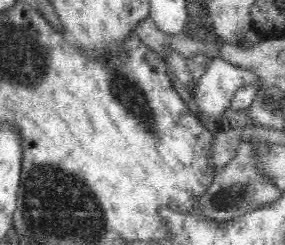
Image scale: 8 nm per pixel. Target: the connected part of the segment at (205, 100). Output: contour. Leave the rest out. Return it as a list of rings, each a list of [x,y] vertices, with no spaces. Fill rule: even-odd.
[[[223,58],[208,59],[206,70],[200,77],[192,96],[201,117],[218,118],[228,108],[234,93],[242,86],[256,86],[254,71],[230,64]]]

